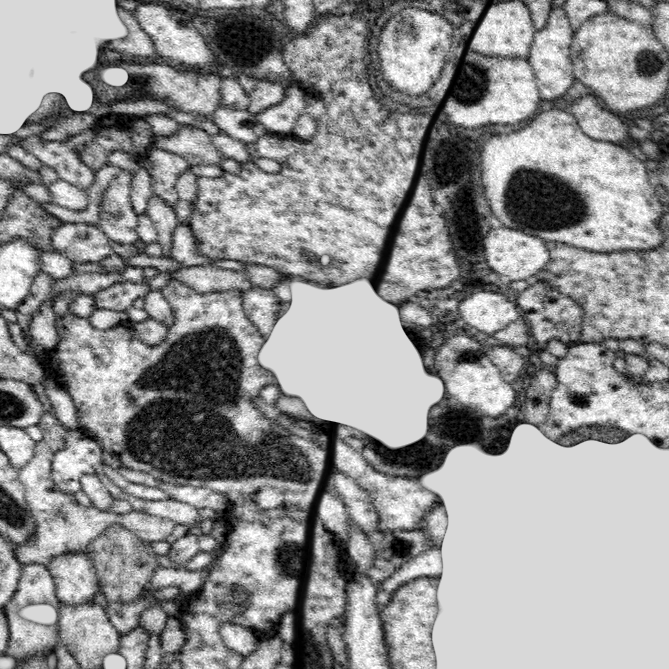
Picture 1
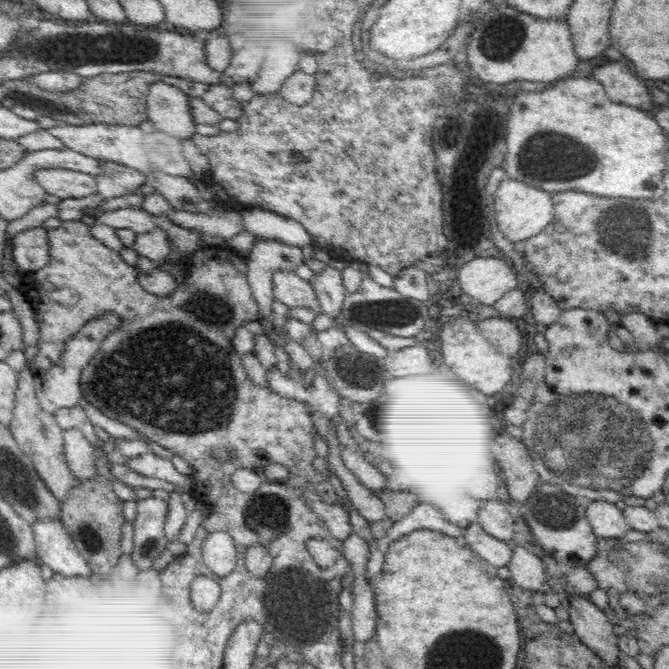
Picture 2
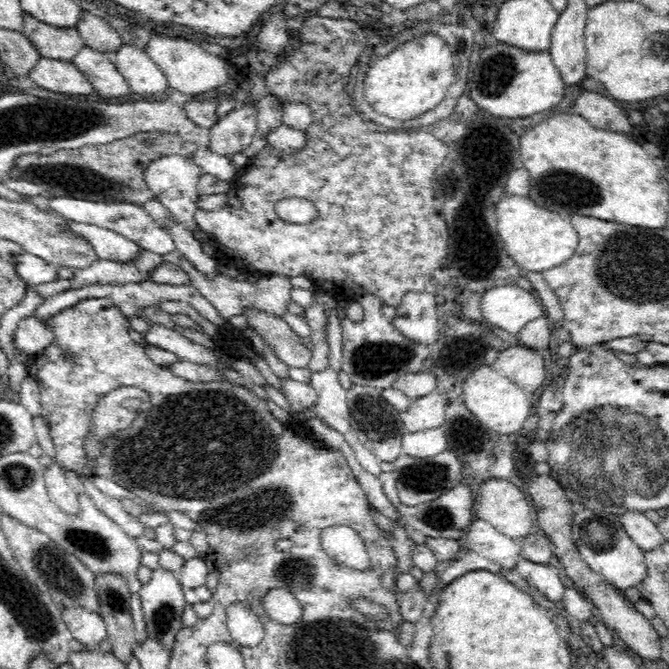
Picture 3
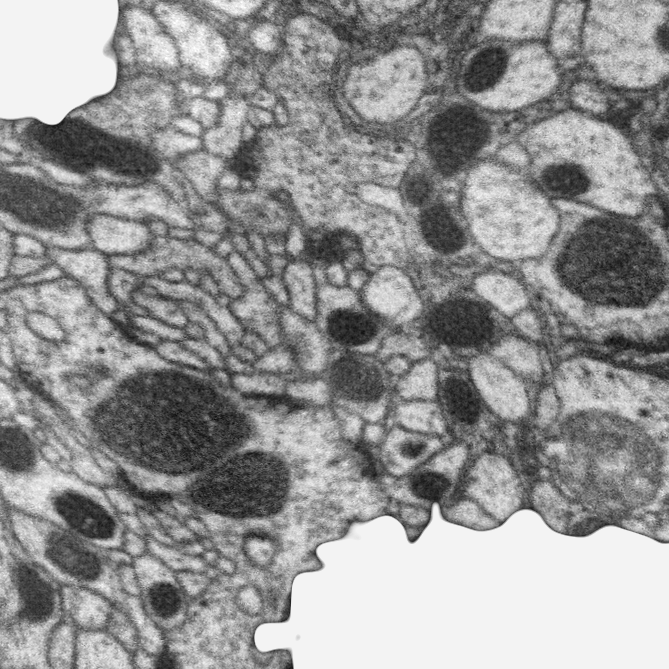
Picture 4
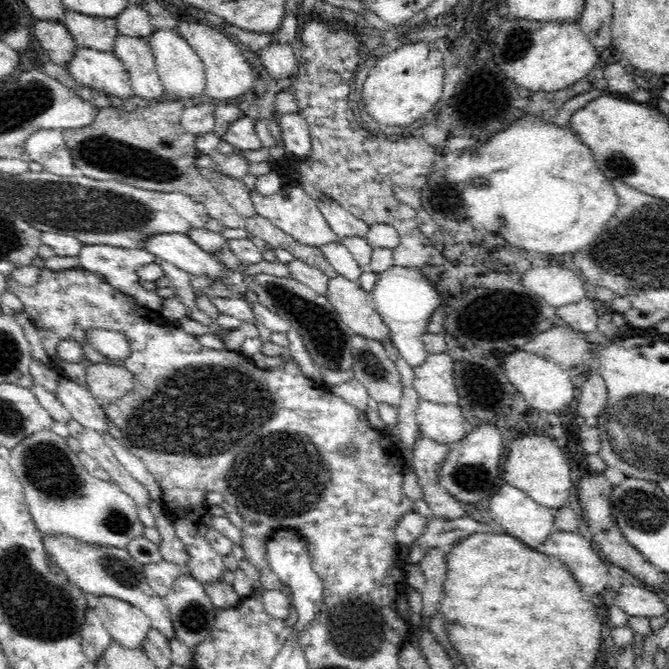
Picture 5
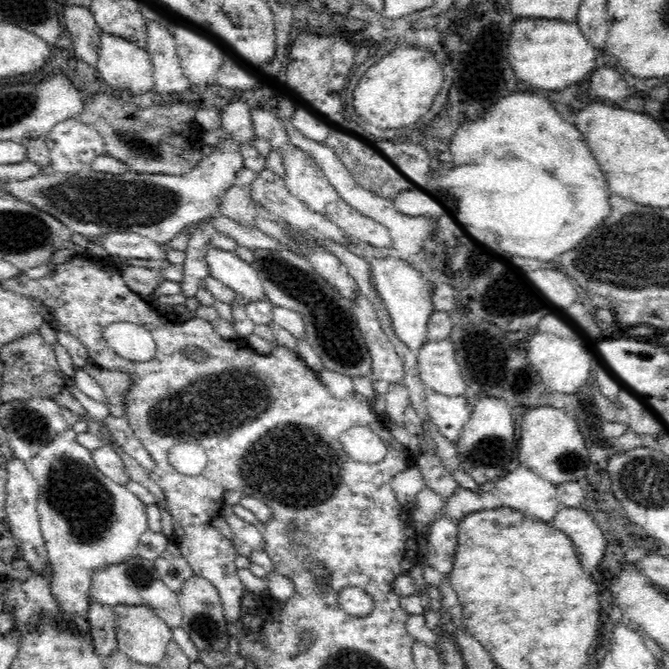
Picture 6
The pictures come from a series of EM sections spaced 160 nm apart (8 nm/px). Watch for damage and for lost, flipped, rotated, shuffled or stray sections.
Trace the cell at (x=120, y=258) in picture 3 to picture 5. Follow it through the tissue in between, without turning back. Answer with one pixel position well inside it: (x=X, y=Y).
(x=175, y=248)

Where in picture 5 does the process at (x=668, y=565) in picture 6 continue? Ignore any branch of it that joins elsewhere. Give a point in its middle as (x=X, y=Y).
(x=635, y=602)

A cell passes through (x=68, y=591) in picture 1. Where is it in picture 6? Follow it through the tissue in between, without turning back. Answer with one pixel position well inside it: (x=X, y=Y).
(x=141, y=634)

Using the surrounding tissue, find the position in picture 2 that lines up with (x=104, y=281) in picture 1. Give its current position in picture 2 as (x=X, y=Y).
(x=98, y=219)

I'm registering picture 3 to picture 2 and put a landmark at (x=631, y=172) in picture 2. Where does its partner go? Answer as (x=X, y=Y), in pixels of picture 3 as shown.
(x=637, y=203)

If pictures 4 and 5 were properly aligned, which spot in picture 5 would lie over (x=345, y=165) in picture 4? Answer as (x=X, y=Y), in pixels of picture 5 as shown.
(x=364, y=162)

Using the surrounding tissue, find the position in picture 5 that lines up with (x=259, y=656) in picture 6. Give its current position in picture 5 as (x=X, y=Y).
(x=244, y=667)

